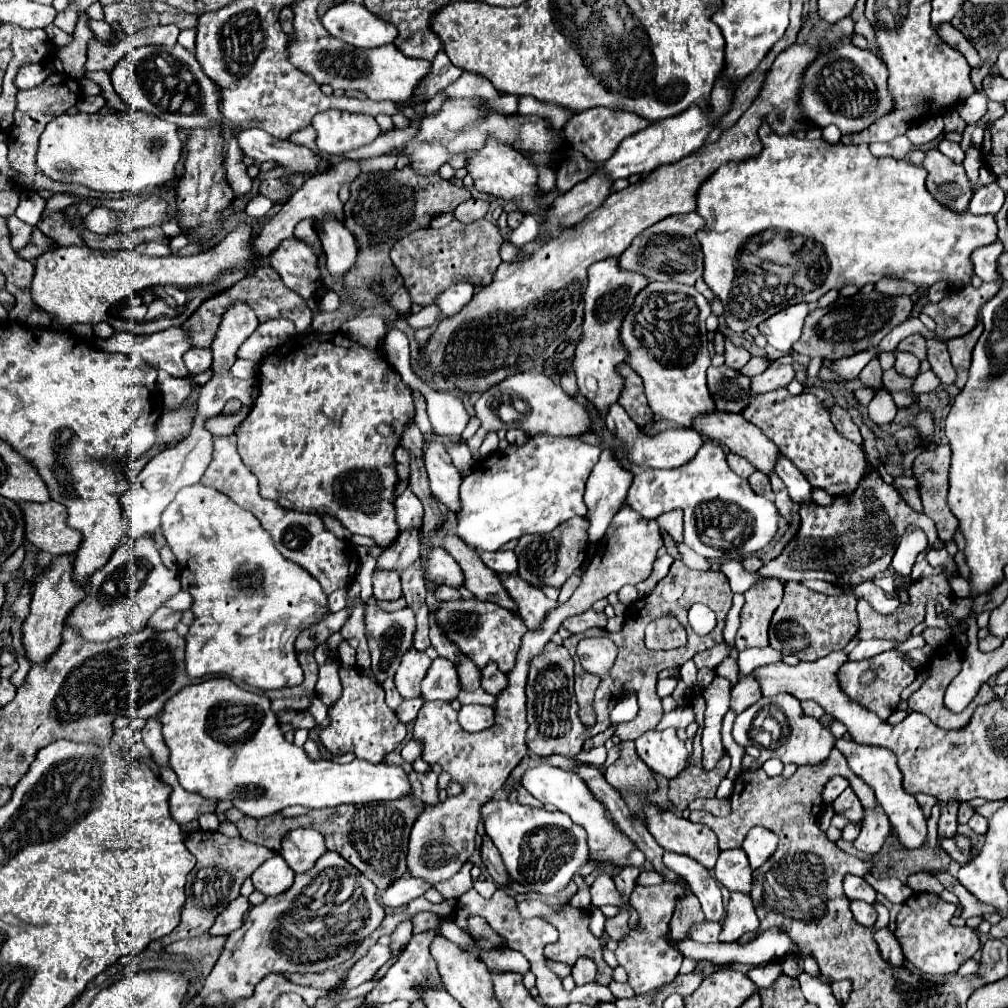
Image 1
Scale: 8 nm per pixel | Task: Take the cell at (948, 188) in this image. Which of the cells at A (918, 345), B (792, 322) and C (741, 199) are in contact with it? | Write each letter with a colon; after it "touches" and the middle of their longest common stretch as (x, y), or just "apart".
A: apart
B: apart
C: touches (934, 197)

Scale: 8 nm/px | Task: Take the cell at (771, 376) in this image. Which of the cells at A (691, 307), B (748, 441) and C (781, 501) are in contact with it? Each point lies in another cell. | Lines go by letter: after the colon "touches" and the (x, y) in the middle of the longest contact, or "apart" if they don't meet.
A: apart
B: apart
C: apart

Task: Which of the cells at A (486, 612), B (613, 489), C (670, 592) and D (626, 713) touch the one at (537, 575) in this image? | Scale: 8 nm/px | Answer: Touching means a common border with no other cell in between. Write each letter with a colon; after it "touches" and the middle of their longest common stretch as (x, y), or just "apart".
A: apart
B: touches (587, 531)
C: apart
D: apart

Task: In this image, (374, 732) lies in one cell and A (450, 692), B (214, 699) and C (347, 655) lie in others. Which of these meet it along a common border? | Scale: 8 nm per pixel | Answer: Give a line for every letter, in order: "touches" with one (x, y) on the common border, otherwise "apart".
A: apart
B: touches (368, 760)
C: touches (348, 668)

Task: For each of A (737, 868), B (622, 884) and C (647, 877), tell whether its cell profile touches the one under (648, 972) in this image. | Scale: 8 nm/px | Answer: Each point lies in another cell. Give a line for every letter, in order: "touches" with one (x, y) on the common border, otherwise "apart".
A: apart
B: touches (630, 894)
C: touches (649, 885)

